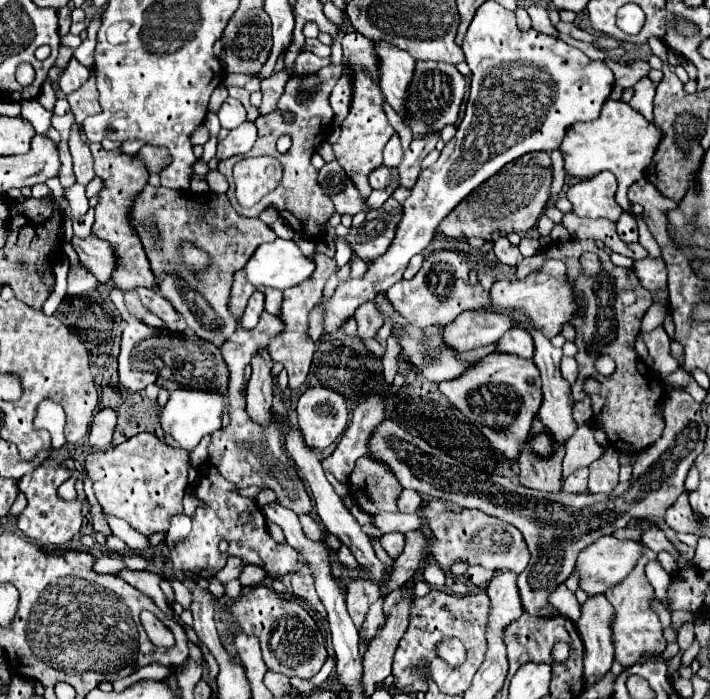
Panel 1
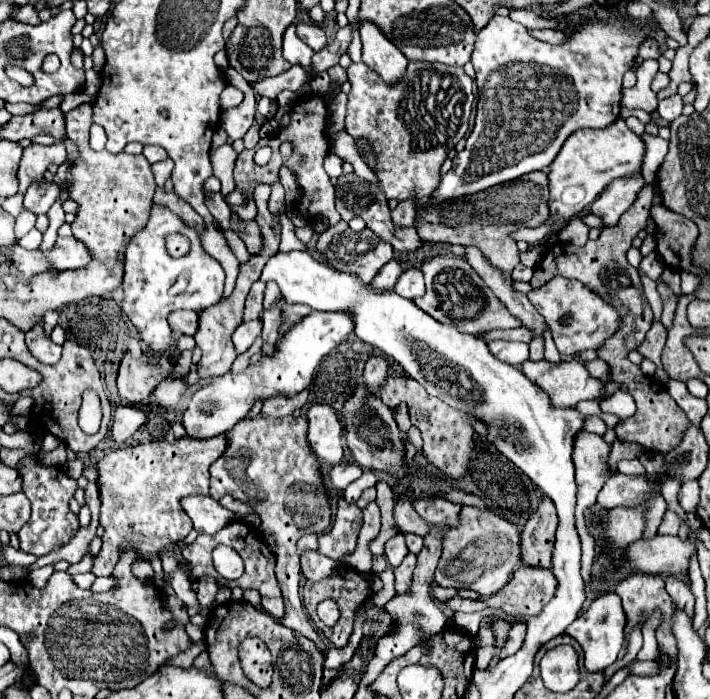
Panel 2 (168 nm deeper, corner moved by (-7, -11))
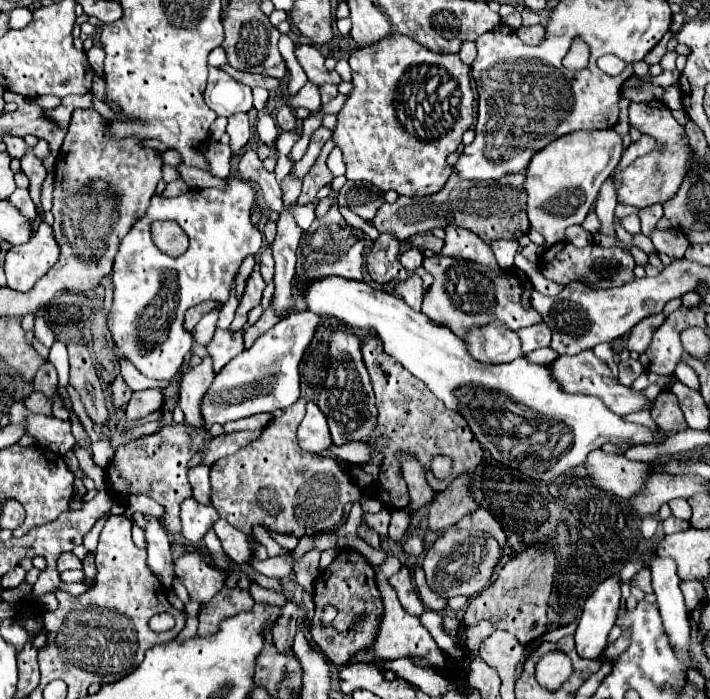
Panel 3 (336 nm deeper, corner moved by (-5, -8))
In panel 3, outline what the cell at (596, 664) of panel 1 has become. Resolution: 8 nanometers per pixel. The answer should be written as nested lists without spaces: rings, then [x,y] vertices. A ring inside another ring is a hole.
[[[618,576],[600,584],[584,604],[582,618],[576,628],[576,652],[582,658],[596,660],[608,646],[608,634],[618,620],[620,610],[620,584]]]

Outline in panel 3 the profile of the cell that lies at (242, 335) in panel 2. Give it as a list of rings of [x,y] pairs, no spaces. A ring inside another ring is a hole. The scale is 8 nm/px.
[[[216,330],[214,338],[208,344],[208,352],[214,360],[214,370],[220,372],[234,356],[244,352],[244,334],[242,330],[232,332],[232,330]]]

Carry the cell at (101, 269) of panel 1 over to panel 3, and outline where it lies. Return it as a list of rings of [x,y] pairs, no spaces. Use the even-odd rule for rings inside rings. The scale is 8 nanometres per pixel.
[[[42,222],[38,232],[26,242],[6,252],[8,286],[28,292],[60,258],[60,246],[54,240],[52,226]]]

